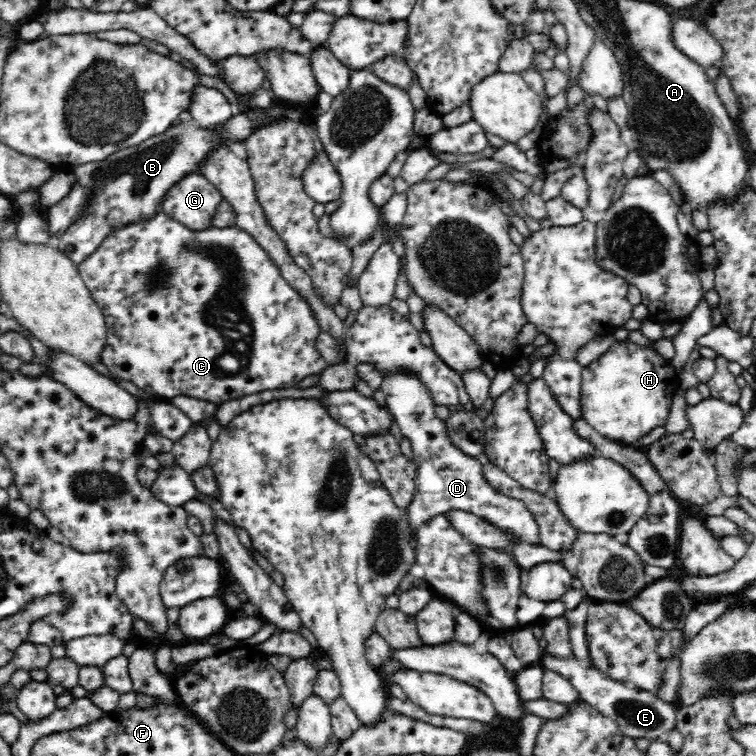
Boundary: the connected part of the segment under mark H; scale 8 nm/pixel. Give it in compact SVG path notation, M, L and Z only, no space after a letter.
M630 339L616 341L598 360L582 368L581 404L583 419L602 437L624 446L637 448L640 440L648 436L658 426L664 426L672 400L676 394L679 375L671 361L663 358L653 346L640 345Z

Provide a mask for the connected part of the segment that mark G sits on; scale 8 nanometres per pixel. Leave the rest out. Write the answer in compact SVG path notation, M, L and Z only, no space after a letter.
M200 173L190 174L180 180L168 194L160 212L181 222L190 230L206 230L223 196L206 177Z

